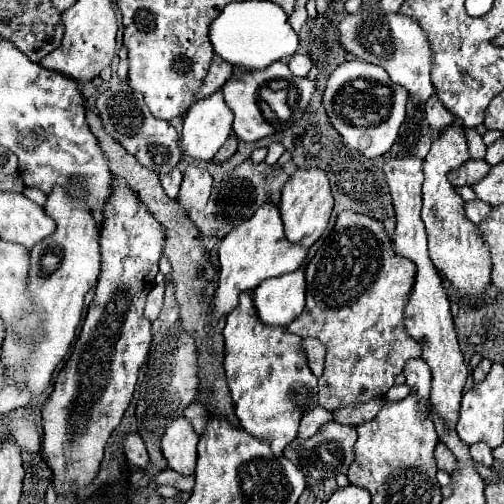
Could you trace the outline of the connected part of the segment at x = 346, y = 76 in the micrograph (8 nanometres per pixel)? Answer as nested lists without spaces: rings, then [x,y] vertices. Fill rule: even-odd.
[[[352,59],[336,67],[324,91],[324,107],[330,123],[344,137],[344,143],[364,157],[384,155],[398,137],[398,129],[406,119],[406,89],[392,83],[388,73],[372,63]]]

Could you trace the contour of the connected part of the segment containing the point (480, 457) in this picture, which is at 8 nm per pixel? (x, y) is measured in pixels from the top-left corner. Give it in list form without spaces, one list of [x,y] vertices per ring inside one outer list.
[[[476,443],[470,447],[470,455],[474,461],[484,463],[484,465],[492,465],[494,457],[492,457],[492,449],[486,443]]]

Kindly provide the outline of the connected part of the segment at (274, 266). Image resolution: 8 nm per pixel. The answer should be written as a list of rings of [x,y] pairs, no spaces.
[[[264,203],[250,219],[236,225],[222,241],[218,249],[220,271],[218,271],[218,289],[212,297],[210,305],[210,319],[218,321],[220,317],[228,315],[236,307],[236,299],[242,291],[252,291],[264,279],[286,275],[296,271],[308,249],[302,245],[294,245],[284,237],[284,225],[280,219],[280,211],[272,203]]]

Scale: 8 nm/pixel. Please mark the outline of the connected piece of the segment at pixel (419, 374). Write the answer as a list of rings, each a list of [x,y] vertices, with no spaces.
[[[412,359],[410,363],[406,363],[404,375],[406,375],[406,385],[410,387],[412,393],[420,395],[422,399],[430,397],[432,373],[430,373],[430,367],[422,359]]]

